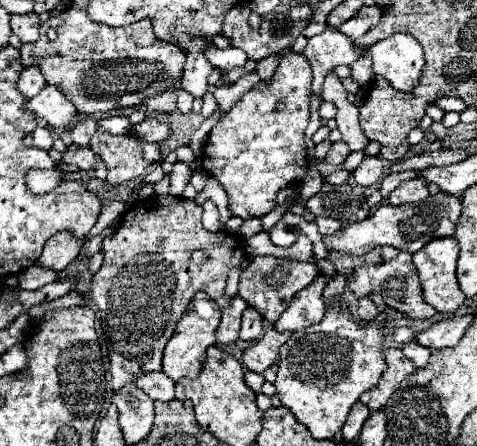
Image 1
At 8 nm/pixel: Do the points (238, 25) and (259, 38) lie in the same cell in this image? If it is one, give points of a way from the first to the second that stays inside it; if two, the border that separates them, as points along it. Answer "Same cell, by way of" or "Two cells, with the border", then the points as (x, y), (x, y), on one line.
Same cell, by way of (247, 36)

